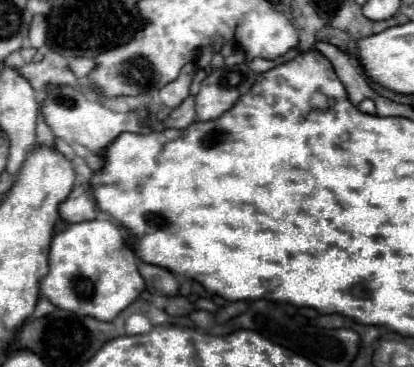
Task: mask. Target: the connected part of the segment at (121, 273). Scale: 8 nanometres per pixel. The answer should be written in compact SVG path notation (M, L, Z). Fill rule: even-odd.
M96 218L70 224L52 238L48 254L50 272L40 282L40 292L62 310L110 322L146 288L136 260L126 246L122 230L112 220Z

